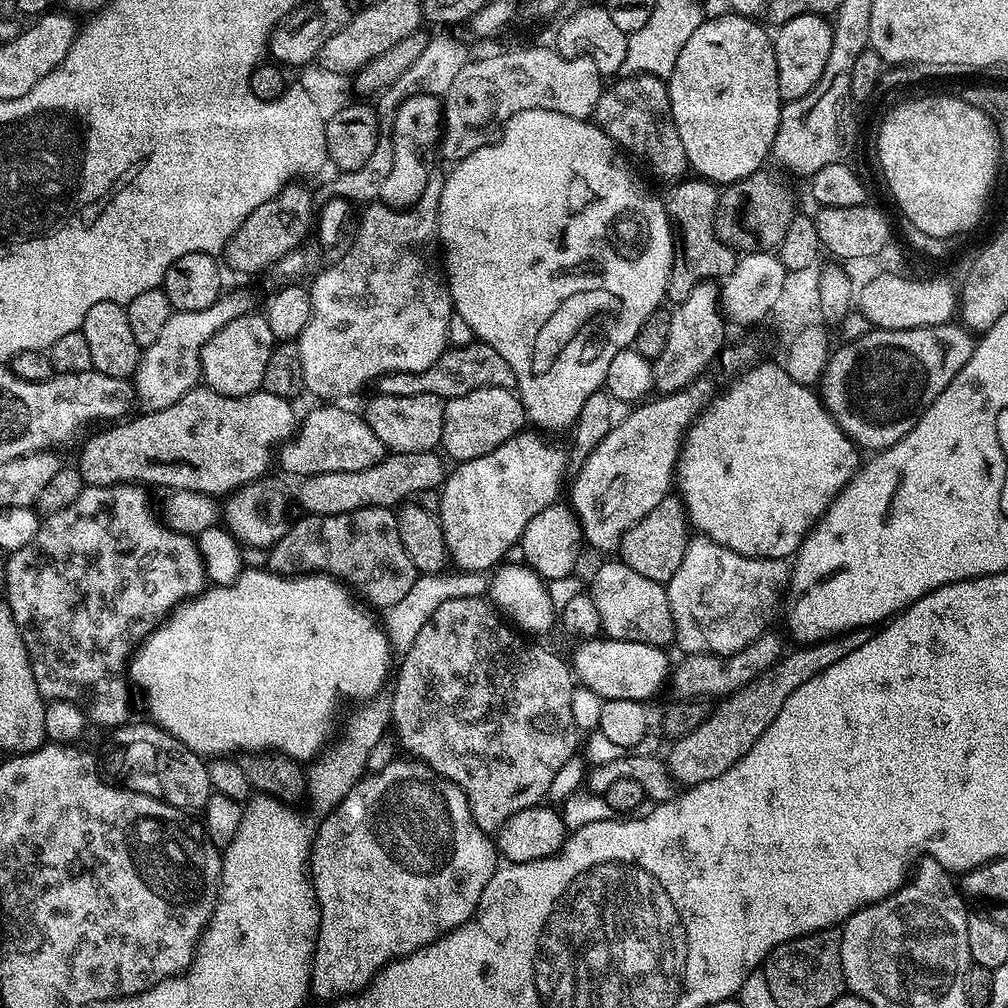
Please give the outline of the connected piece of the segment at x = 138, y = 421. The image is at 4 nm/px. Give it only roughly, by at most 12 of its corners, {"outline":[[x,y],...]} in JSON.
{"outline":[[197,386],[101,427],[90,488],[218,498],[267,473],[293,401]]}

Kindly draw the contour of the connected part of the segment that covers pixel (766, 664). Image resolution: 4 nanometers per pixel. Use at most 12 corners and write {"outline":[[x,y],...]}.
{"outline":[[769,630],[733,656],[688,654],[670,672],[677,697],[723,698],[776,665]]}

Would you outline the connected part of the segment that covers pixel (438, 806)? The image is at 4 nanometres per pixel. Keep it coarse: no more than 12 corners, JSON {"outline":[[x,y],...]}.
{"outline":[[415,758],[313,839],[313,997],[476,913],[498,853]]}

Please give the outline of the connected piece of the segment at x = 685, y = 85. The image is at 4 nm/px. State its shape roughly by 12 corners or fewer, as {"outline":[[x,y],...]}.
{"outline":[[706,18],[666,77],[688,167],[765,167],[782,107],[772,36]]}

